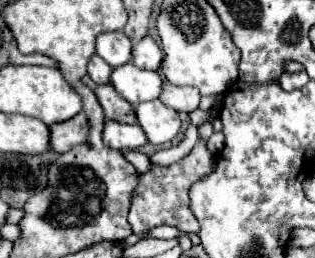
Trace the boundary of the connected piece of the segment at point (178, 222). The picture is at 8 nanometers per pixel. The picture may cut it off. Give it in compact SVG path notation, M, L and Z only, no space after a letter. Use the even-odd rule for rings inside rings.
M197 140L195 148L187 158L181 162L175 162L171 166L151 166L147 174L141 174L139 188L135 190L131 210L129 210L129 224L133 228L133 234L145 236L151 228L169 224L175 226L181 232L199 232L199 222L189 210L189 188L201 180L203 176L209 176L215 170L215 158L207 150L205 140Z

